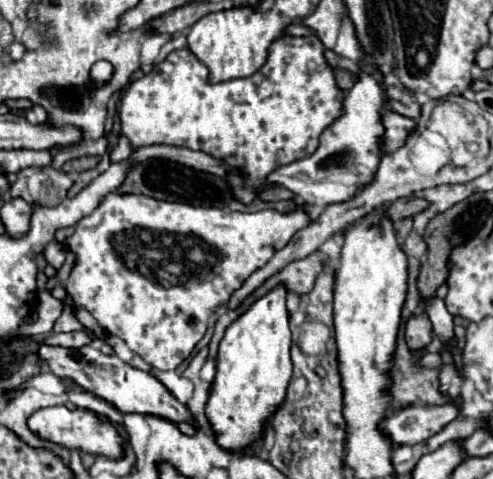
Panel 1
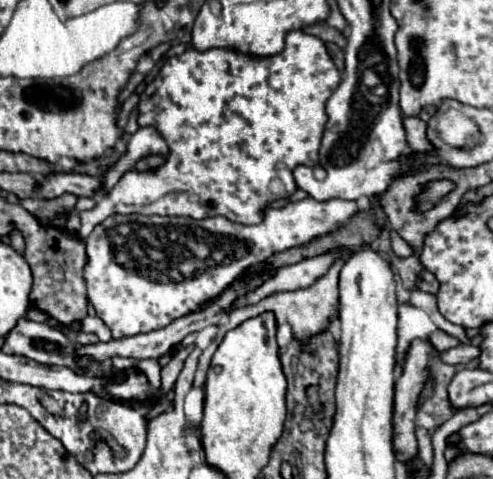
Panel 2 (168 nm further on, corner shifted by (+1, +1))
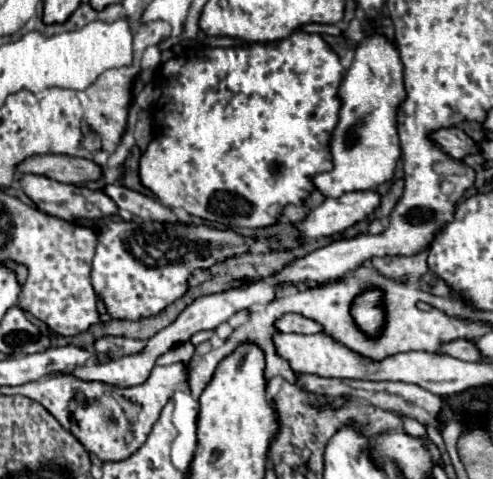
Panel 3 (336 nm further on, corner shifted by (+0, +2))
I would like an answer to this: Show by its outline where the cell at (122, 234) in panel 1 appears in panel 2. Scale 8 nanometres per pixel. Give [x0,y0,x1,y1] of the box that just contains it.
[85,197,357,339]

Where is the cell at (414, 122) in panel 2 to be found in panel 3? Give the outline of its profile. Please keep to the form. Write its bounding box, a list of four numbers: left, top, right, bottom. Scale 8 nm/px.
[430,126,476,160]

